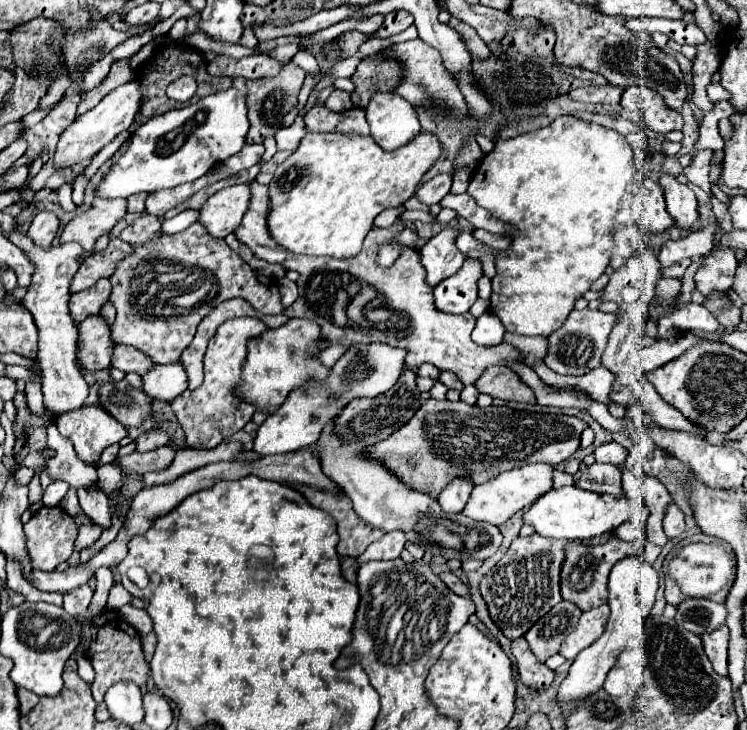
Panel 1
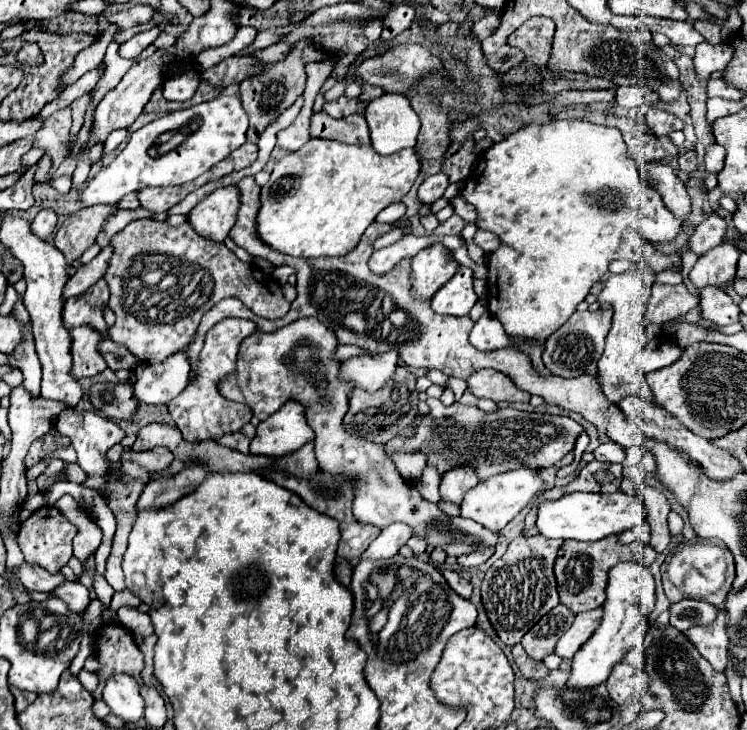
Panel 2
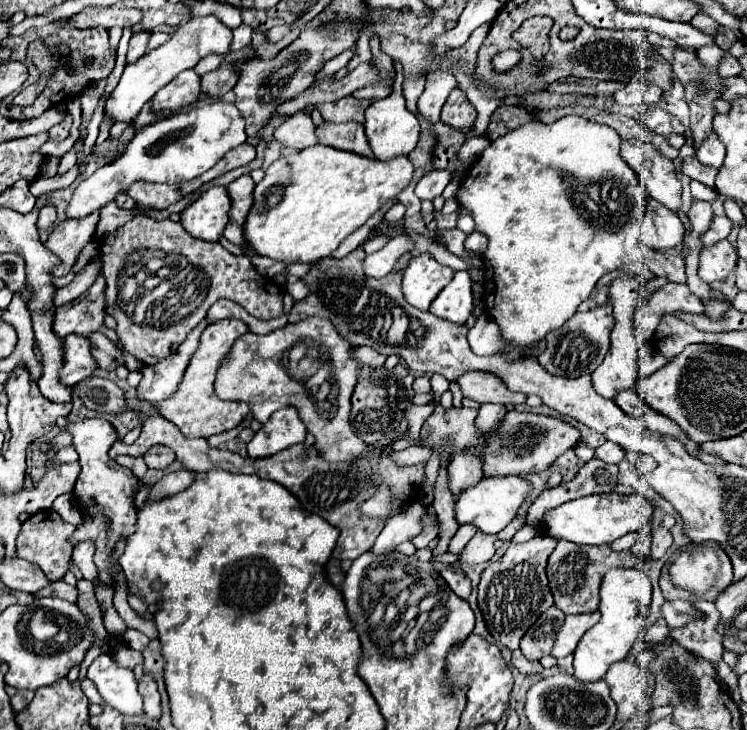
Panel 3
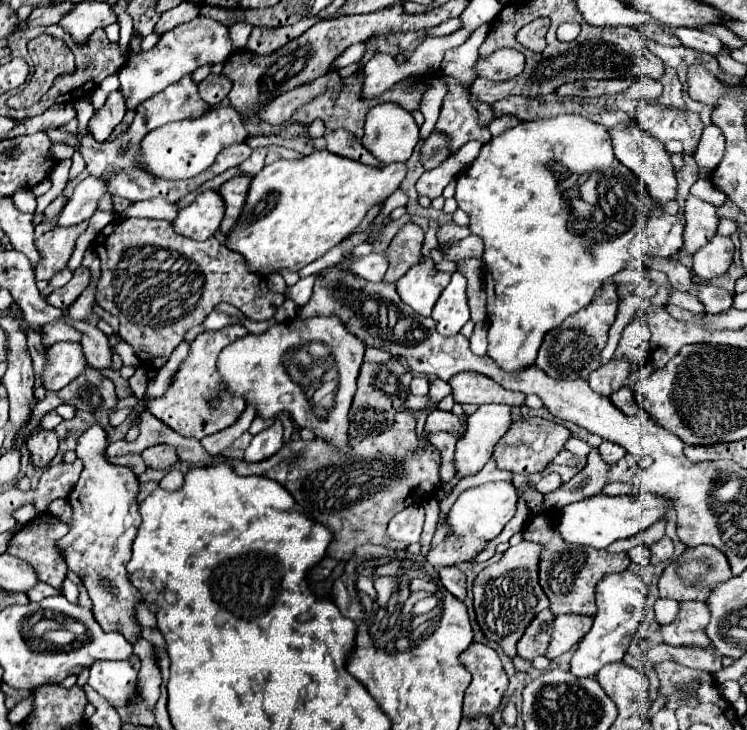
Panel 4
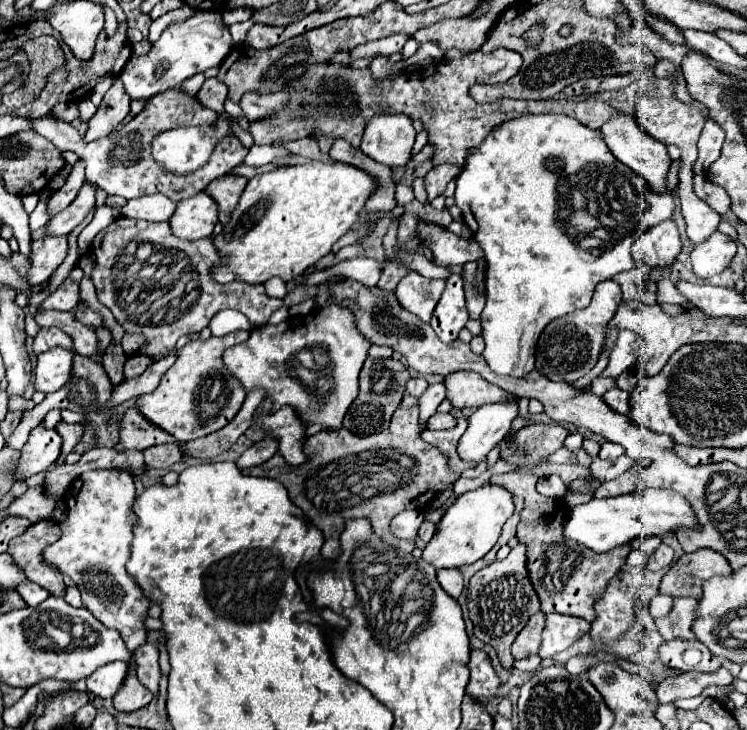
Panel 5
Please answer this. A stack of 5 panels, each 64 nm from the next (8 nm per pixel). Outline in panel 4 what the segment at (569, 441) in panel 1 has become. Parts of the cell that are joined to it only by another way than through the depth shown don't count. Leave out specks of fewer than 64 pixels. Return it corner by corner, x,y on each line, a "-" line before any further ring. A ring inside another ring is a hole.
434,410
426,420
426,432
464,432
464,424
452,412
-
544,418
520,420
510,426
510,430
508,430
508,434
504,434
504,438
500,438
500,442
496,444
494,458
496,458
496,464
500,470
510,470
514,474
530,476
530,474
542,472
550,464
550,460
564,448
564,444
570,436
572,434
568,428
554,424
550,420
544,420

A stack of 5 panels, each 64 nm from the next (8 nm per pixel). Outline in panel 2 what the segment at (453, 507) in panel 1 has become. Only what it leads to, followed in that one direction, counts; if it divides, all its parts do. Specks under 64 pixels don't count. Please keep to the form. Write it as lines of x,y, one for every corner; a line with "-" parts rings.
456,466
454,470
448,470
440,484
440,496
448,502
460,504
466,490
474,488
478,484
476,470
472,466

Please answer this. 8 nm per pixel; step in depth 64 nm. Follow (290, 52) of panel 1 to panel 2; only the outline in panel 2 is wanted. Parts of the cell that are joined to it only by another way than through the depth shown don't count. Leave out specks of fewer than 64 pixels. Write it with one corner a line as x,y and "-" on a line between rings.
280,42
280,44
274,44
274,46
268,46
268,48
264,48
264,50
254,52
254,56
256,56
258,60
262,60
264,64
272,64
272,62
282,60
288,50
290,50
290,44
288,44
288,42

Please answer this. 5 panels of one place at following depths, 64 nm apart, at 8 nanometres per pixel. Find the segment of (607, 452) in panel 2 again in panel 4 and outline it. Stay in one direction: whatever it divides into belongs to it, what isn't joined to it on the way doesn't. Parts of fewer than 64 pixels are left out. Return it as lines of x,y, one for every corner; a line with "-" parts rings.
602,442
598,446
598,450
600,450
600,456
602,456
604,462
616,462
626,454
626,450
622,446
614,444
614,442

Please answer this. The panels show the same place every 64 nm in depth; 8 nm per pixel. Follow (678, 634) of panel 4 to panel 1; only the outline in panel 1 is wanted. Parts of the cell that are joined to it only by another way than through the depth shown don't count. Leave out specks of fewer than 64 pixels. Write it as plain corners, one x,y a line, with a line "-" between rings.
722,624
714,632
704,632
700,634
700,640
706,656
714,664
714,670
720,676
726,676
728,674
728,626

